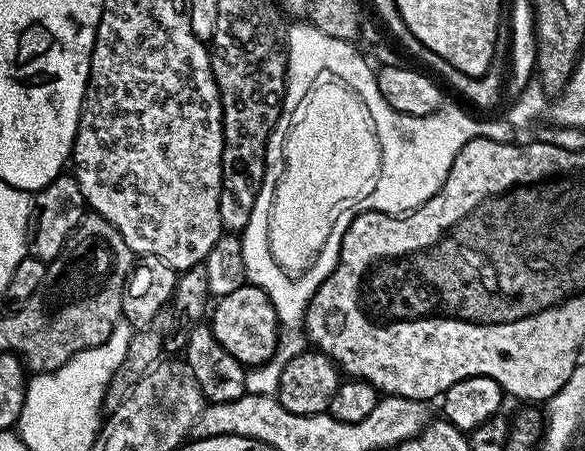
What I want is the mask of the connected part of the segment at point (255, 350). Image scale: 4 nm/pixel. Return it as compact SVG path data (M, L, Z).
M244 284L235 292L220 297L214 303L209 325L225 352L229 352L229 356L233 356L244 368L269 361L277 354L281 342L281 327L271 302L271 294L258 284Z

